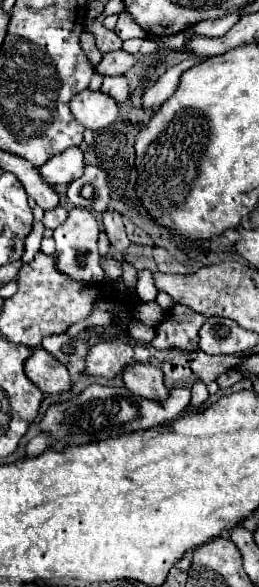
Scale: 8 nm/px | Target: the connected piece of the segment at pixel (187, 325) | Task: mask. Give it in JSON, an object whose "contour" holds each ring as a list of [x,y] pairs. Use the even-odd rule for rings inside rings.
{"contour":[[[176,305],[156,327],[156,337],[152,341],[154,349],[180,349],[196,351],[198,349],[198,331],[204,325],[206,317],[184,307]]]}

